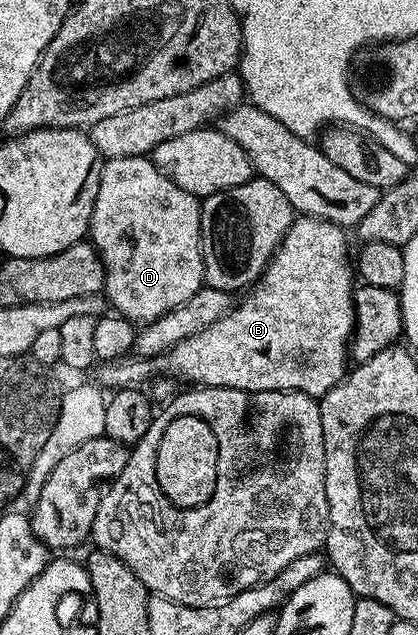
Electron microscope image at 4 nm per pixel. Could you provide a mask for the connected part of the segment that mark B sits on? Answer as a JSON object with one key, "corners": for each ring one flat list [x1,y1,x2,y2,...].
{"corners":[[299,216,290,224,290,229,278,244,278,250,266,264,260,283,250,291,254,293,247,292,247,297,239,300,228,315,216,319,216,323,204,331,176,343,158,357,99,364,93,370,93,380,103,390,117,391,141,386,141,381,149,382,162,374,179,382,190,381,186,383,198,387,243,389,251,395,289,389,291,393,306,393,312,398,321,399,348,372,348,350,354,332,356,277,352,265,349,265,350,253,346,250,346,237,342,233,345,233,343,226,321,221,319,217]]}

